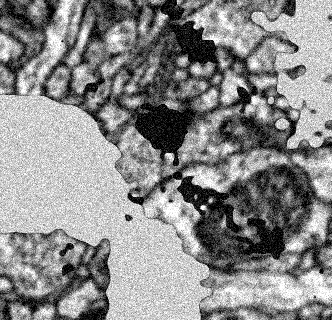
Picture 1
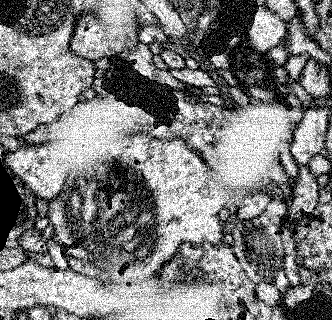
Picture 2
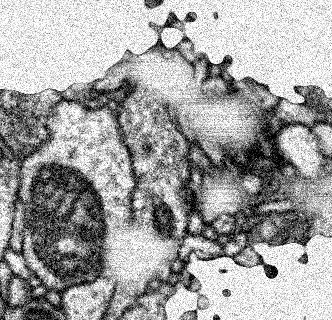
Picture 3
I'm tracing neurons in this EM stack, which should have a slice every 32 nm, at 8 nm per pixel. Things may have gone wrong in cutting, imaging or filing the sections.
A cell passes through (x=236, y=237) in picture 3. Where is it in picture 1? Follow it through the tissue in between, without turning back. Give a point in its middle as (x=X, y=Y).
(x=225, y=58)

